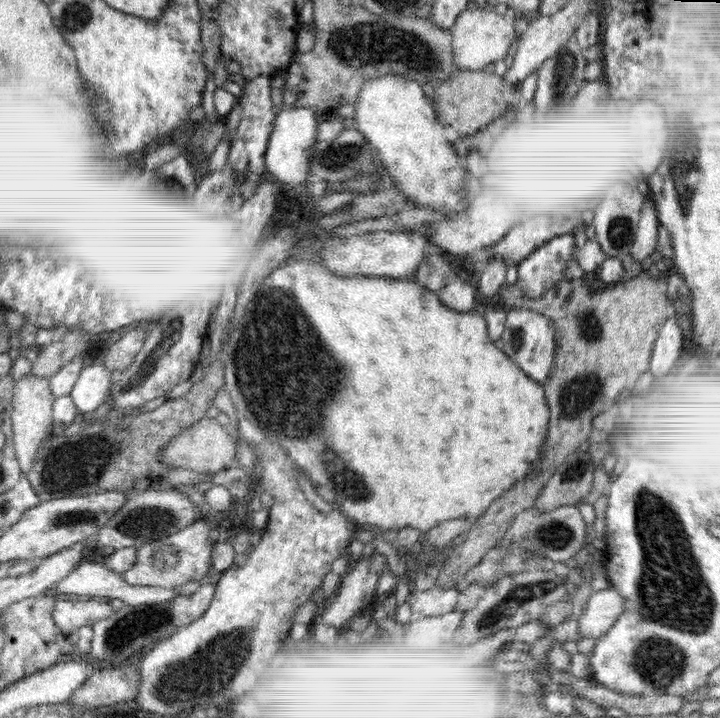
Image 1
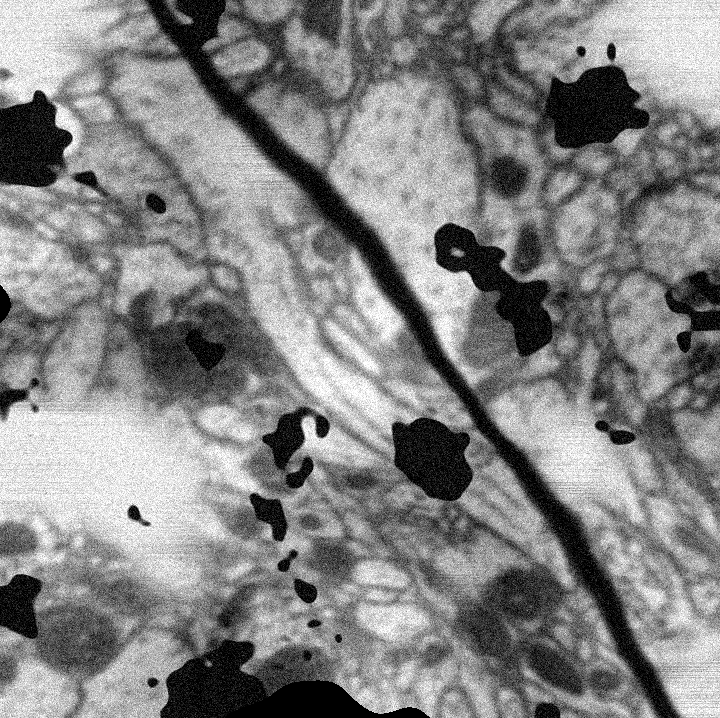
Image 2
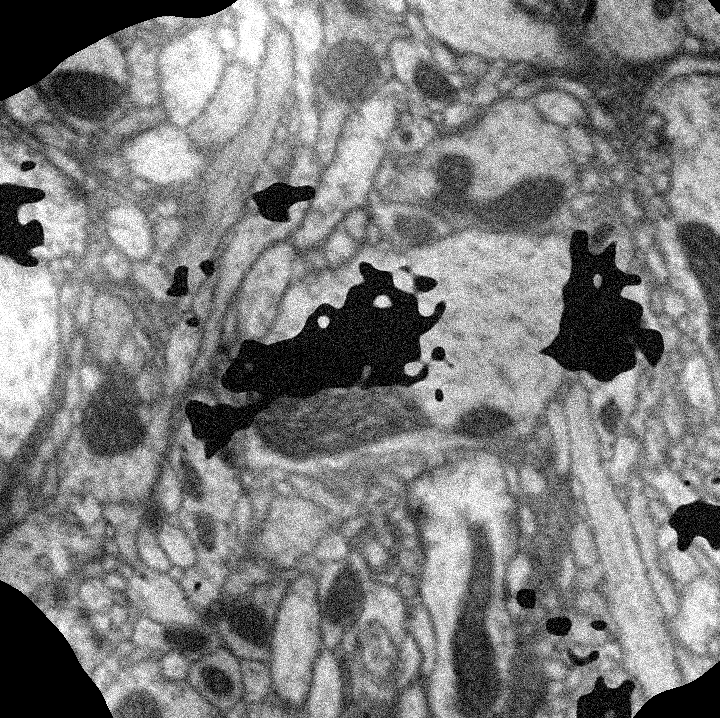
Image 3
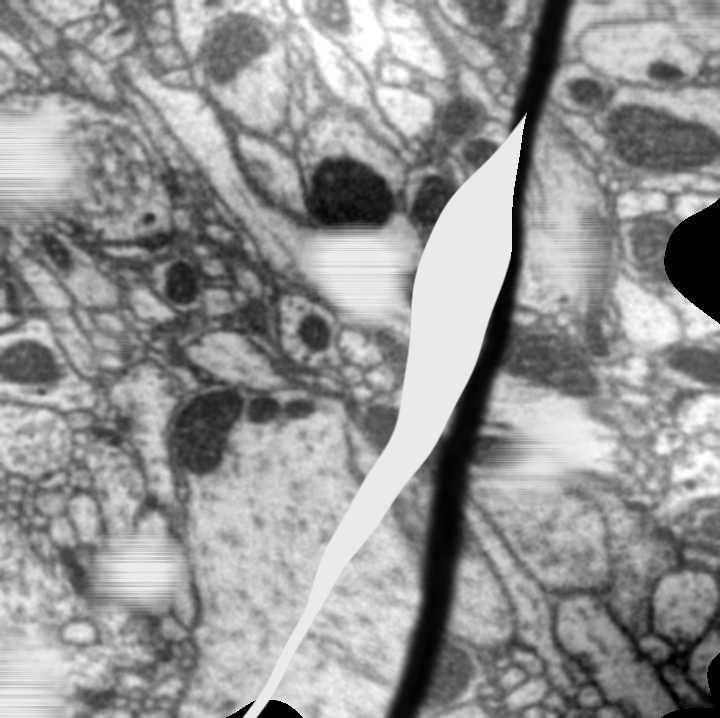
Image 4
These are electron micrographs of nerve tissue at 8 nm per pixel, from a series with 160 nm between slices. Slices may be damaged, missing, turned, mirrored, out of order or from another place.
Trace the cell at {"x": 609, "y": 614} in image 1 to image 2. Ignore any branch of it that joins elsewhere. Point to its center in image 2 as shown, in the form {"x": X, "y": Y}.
{"x": 627, "y": 135}

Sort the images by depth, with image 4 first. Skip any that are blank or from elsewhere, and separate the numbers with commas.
4, 2, 3, 1

